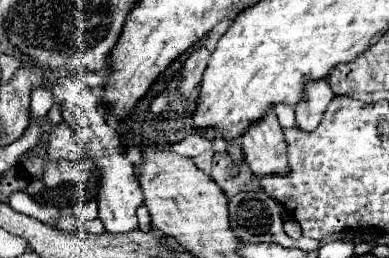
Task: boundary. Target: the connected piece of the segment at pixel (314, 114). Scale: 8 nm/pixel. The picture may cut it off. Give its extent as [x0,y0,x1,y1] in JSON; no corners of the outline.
[295,79,333,131]

